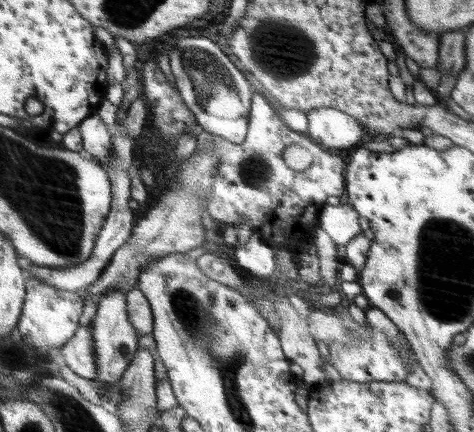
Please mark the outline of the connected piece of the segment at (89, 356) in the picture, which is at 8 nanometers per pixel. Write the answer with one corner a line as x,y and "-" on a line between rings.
92,325
81,326
74,336
60,348
65,364
81,377
97,377
97,350
94,350

